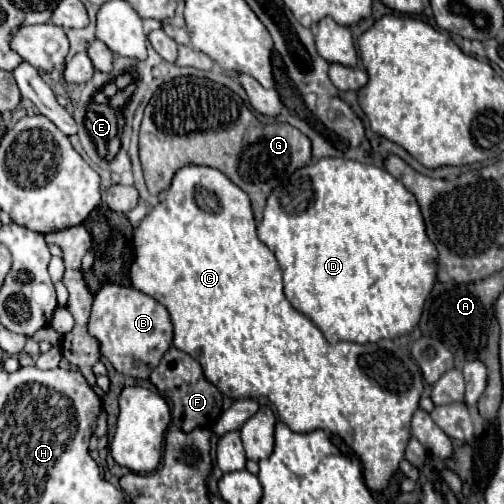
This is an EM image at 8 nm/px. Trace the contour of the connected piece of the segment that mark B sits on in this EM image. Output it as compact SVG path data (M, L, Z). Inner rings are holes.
M105 284L93 300L89 316L89 334L99 342L99 352L111 362L111 366L133 378L149 378L157 368L165 350L173 340L173 324L163 304L151 296L119 284Z

